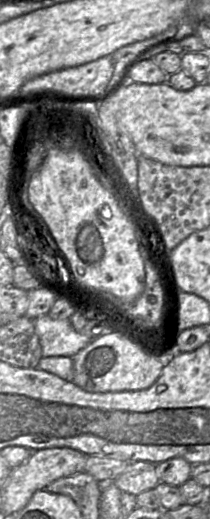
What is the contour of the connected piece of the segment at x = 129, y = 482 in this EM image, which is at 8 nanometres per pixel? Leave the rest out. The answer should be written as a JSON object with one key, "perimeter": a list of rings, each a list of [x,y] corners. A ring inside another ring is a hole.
{"perimeter":[[[148,461],[129,462],[126,469],[113,482],[123,492],[138,495],[154,489],[160,482],[155,468],[156,465]]]}

